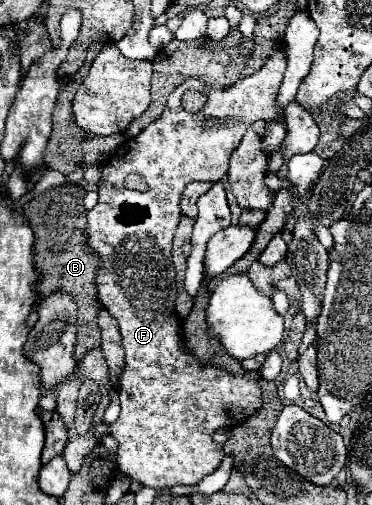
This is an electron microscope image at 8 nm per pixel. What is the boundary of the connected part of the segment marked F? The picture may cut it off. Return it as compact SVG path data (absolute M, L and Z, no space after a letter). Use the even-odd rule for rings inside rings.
M276 51L260 71L250 77L236 81L224 89L202 89L208 95L208 105L198 113L188 113L182 107L182 95L188 87L198 89L200 79L192 77L176 87L166 103L164 113L150 123L138 137L126 141L112 153L104 165L104 177L98 183L98 205L88 211L88 243L86 247L100 255L100 267L96 275L98 297L102 305L118 321L122 333L122 347L126 351L126 365L120 375L120 417L110 425L112 437L118 441L116 465L118 469L144 487L164 489L174 485L196 485L206 475L216 471L224 459L220 443L212 439L216 429L232 429L254 415L262 405L262 391L258 385L260 373L232 375L218 367L200 365L184 345L184 333L180 317L174 311L176 287L174 287L174 265L170 259L172 237L180 221L180 197L190 181L220 181L228 171L228 161L236 145L240 145L244 131L258 119L272 121L278 117L276 93L282 85L286 61L284 53ZM138 173L146 179L148 191L130 191L124 187L124 177Z

